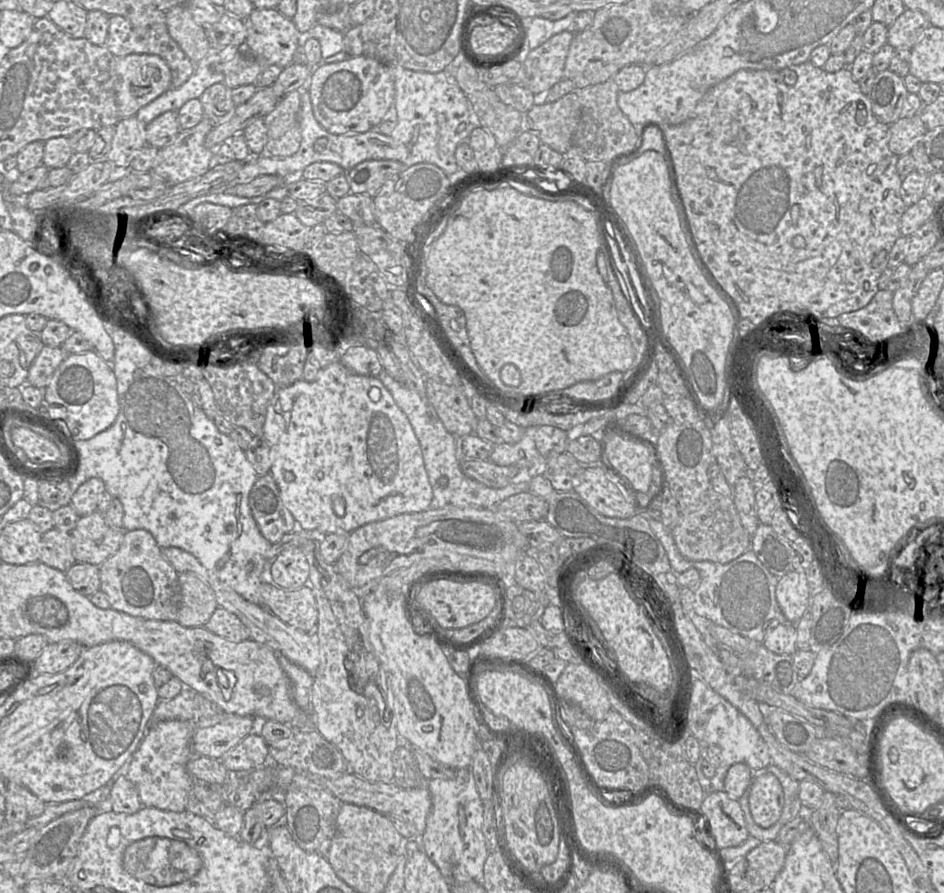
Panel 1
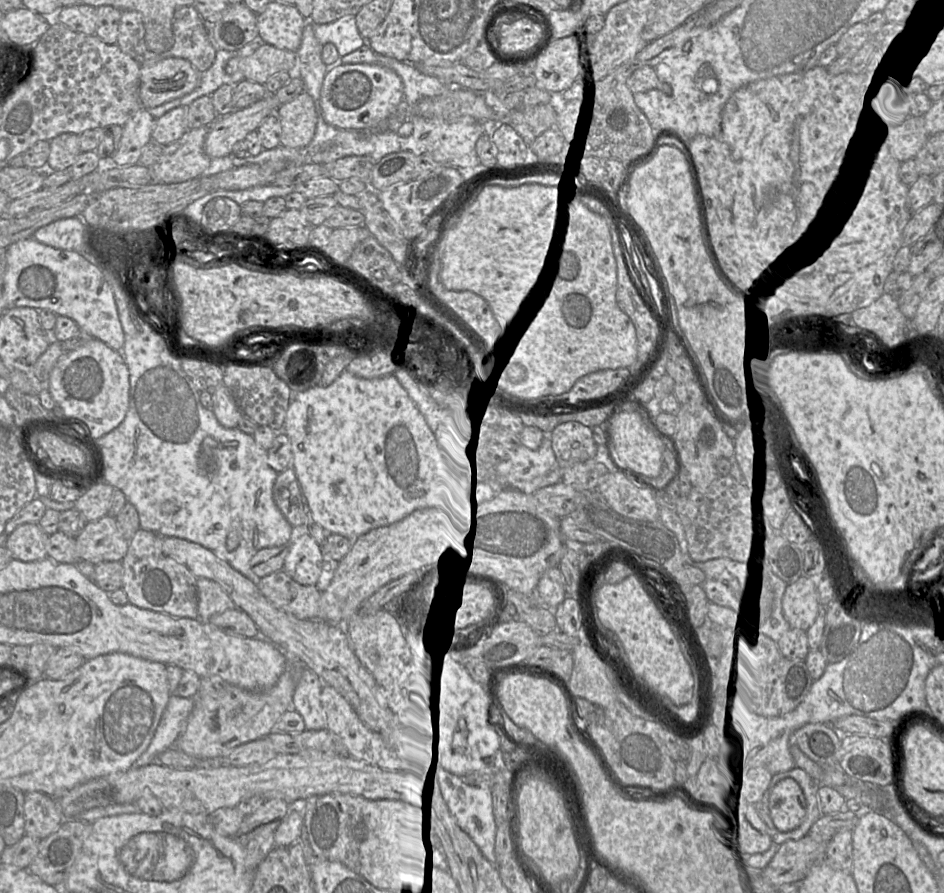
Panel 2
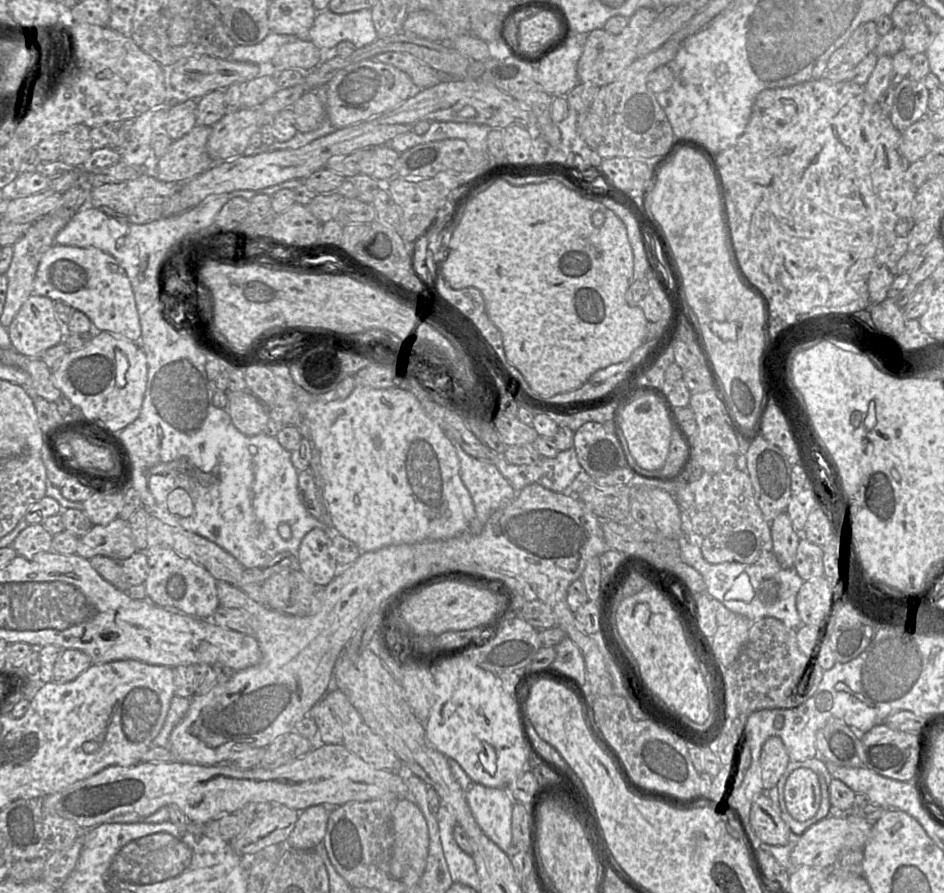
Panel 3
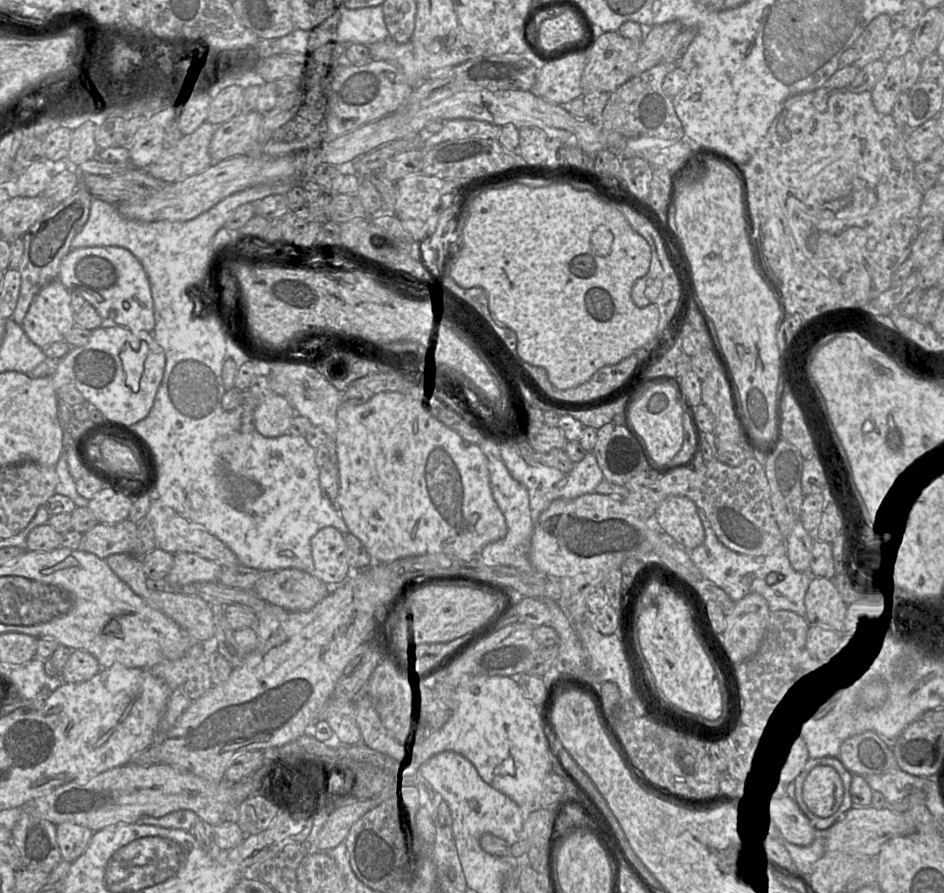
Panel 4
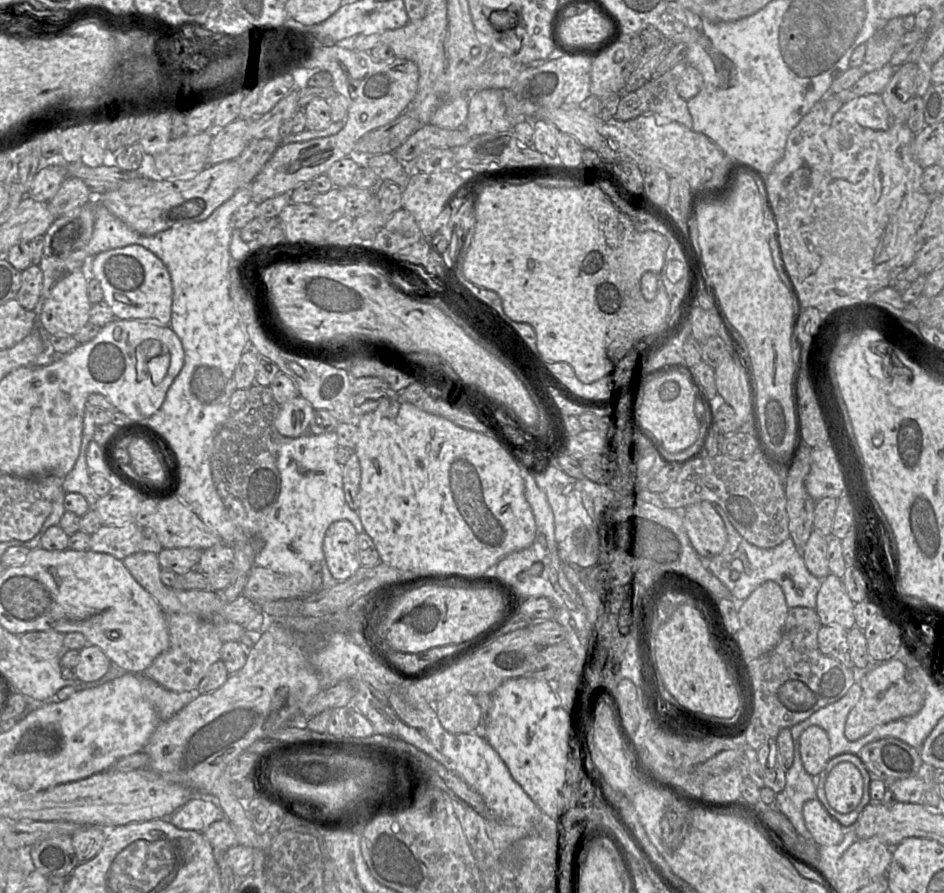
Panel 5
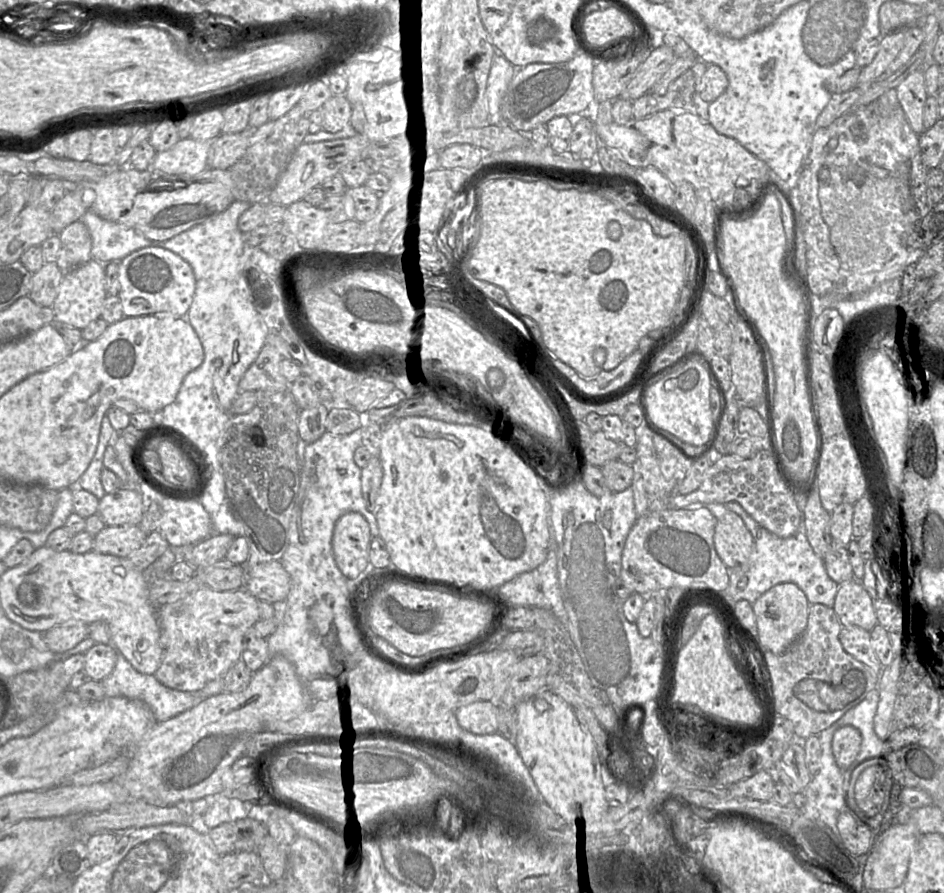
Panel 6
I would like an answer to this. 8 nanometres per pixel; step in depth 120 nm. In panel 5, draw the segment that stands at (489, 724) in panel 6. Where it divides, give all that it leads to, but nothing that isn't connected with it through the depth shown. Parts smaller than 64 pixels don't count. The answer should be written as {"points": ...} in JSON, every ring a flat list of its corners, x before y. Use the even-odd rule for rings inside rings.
{"points":[[450,693,436,703,435,710,442,727,450,733,478,733,483,728,482,710,471,693]]}

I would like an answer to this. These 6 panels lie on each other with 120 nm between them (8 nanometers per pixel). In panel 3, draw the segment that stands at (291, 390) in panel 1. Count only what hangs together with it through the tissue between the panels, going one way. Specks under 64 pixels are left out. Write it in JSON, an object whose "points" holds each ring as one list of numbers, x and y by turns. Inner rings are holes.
{"points":[[358,386,343,401,314,404,307,411,304,419,304,438,309,438,312,443,310,470,322,490,333,528,355,543,361,552,375,551,390,545,447,539,462,534,468,529,474,516,474,506,471,495,460,477,460,461,456,449,440,427,424,413,410,391]]}

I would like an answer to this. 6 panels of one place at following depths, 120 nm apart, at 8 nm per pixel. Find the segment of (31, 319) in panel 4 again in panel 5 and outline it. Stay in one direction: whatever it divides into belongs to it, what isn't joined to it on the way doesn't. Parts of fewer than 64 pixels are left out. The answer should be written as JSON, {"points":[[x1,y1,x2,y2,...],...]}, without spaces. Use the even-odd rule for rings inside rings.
{"points":[[73,271,55,282,49,290,37,318,37,328,46,336,74,336,89,323,91,307,88,274]]}

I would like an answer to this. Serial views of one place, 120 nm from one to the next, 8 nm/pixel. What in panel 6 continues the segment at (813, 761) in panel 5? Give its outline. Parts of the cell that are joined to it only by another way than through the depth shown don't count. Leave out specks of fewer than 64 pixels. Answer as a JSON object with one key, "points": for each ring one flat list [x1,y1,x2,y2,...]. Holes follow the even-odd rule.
{"points":[[845,726,835,731,832,739,832,752,837,765,842,769,844,774,844,792,846,798,846,792,850,781,850,775,852,771,862,762,856,762,856,757,860,751,860,745,862,742,862,736,859,730,853,726]]}

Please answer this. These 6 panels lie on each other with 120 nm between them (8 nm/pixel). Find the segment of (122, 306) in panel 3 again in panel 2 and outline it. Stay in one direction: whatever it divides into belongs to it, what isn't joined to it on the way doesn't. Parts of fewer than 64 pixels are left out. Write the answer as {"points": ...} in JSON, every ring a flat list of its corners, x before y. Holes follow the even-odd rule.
{"points":[[34,238,17,241,5,250,3,288,7,310,15,307,47,309,74,320,81,330,110,348,122,351,124,332,114,293,104,279,102,264,90,262,75,251,42,244]]}

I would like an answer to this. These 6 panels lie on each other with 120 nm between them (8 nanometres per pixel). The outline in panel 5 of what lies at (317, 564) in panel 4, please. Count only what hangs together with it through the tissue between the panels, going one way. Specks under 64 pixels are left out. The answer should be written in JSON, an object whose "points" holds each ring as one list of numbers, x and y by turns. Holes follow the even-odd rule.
{"points":[[348,520,331,524,323,540,325,560,331,575,342,582,361,567,357,558,357,531]]}

